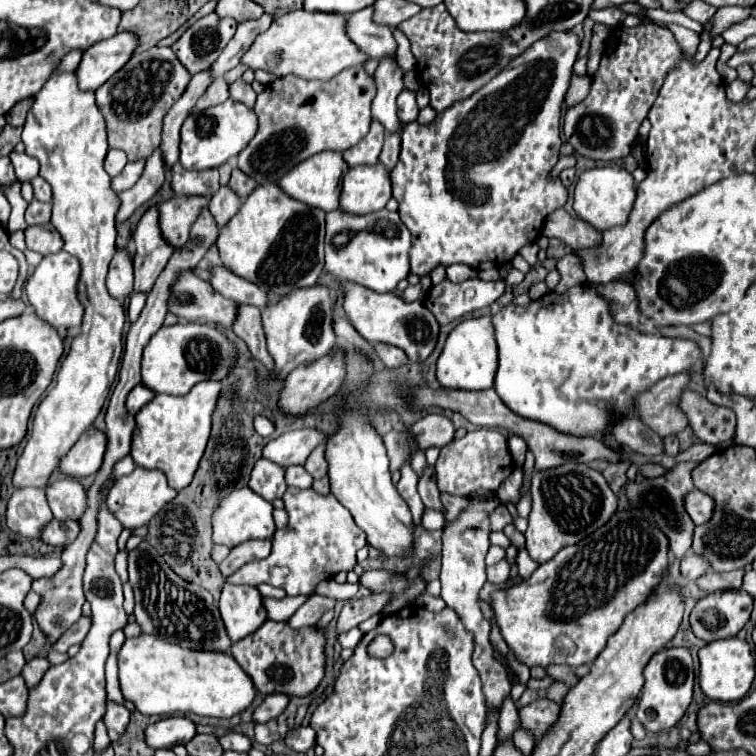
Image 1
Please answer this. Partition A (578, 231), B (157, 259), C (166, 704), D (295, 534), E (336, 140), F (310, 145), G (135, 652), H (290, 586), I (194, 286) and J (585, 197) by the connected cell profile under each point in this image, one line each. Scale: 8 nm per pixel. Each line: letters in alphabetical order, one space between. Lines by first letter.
A
B
C G
D H
E F
I
J

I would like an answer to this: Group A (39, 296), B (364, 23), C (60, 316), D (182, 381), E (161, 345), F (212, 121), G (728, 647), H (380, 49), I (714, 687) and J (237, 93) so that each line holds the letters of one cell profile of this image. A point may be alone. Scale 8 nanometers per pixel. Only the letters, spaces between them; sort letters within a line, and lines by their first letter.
A C
B H
D E
F
G I
J

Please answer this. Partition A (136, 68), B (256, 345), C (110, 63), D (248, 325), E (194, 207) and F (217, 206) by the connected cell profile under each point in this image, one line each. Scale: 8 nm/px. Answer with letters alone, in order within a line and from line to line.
A
B D
C
E
F

